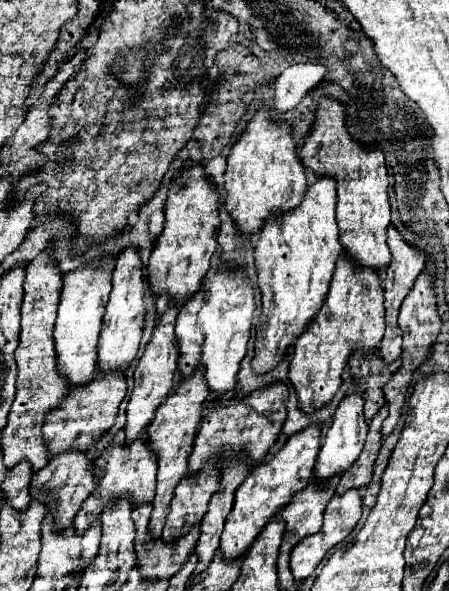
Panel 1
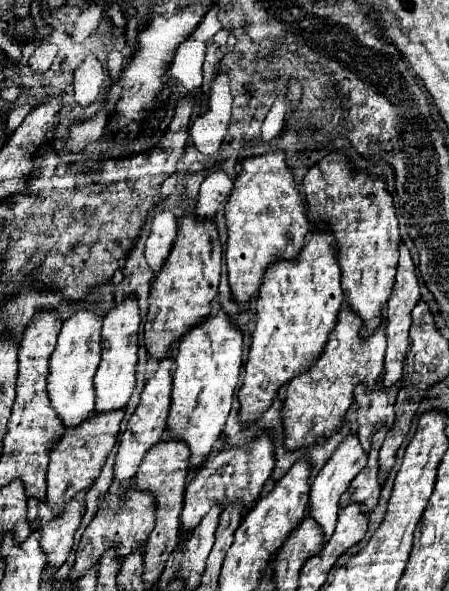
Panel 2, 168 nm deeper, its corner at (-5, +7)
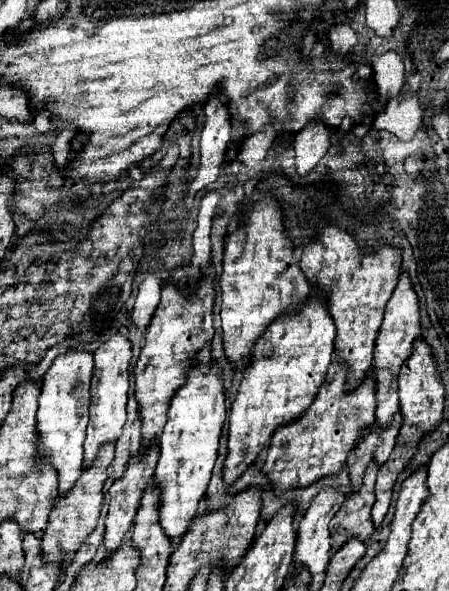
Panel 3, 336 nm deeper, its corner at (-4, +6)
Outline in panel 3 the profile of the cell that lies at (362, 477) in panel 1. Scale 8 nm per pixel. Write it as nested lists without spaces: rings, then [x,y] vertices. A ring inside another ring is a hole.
[[[371,460],[365,470],[363,484],[357,492],[347,494],[343,506],[335,514],[335,518],[329,524],[331,536],[333,536],[333,552],[347,540],[347,536],[359,536],[363,542],[369,540],[373,534],[373,520],[371,520],[371,508],[375,504],[375,478],[377,478],[377,464]]]

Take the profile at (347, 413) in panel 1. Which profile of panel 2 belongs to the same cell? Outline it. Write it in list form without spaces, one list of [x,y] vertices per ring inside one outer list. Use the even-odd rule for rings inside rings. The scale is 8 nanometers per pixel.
[[[350,433],[342,445],[334,451],[334,455],[328,459],[328,463],[320,469],[320,473],[316,475],[312,487],[310,487],[310,511],[308,515],[312,519],[316,519],[316,523],[320,523],[322,531],[324,531],[324,541],[328,541],[332,537],[332,531],[336,527],[336,519],[338,519],[338,503],[340,503],[340,495],[348,489],[350,481],[366,467],[366,455],[364,449],[358,443],[358,435]]]

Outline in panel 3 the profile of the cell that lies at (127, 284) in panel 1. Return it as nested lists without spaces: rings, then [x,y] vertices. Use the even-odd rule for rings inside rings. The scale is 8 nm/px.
[[[123,334],[111,336],[95,350],[95,368],[91,378],[91,410],[89,410],[83,466],[91,464],[91,460],[97,456],[99,446],[103,446],[105,442],[117,442],[117,438],[121,436],[121,428],[127,420],[125,406],[129,390],[129,362],[131,362],[131,342]]]

